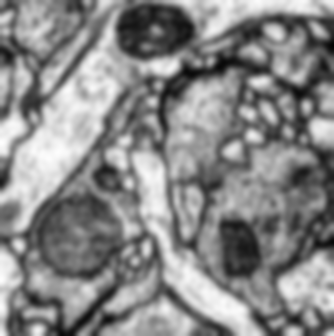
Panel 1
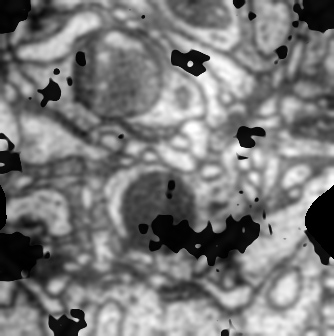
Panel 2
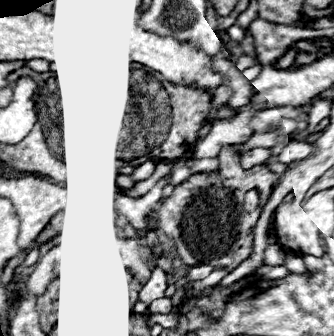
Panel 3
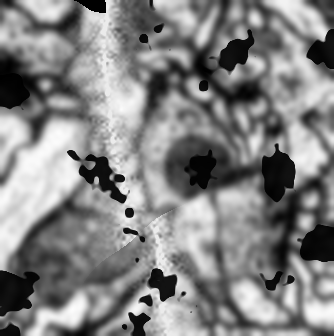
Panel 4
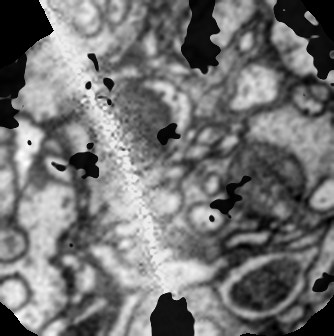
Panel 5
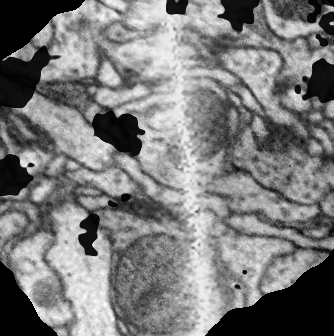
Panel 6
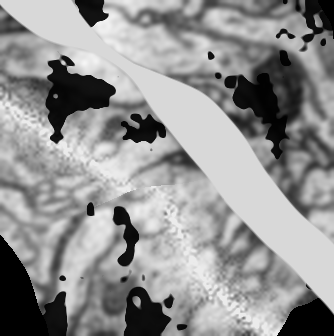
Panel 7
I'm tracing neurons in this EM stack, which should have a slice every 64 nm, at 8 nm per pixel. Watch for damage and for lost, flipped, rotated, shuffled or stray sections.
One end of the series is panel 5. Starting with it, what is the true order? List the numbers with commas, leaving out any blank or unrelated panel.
5, 2, 3, 6, 4, 7, 1

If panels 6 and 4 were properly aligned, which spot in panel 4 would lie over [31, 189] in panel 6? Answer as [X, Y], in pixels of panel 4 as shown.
[61, 96]

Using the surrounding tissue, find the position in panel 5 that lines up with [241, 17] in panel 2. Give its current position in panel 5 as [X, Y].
[226, 314]

